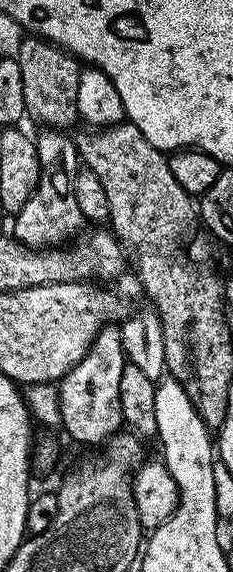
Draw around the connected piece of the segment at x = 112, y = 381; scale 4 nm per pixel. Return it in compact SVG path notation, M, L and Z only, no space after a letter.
M105 324L83 360L68 375L60 379L58 387L62 430L65 430L74 441L104 444L124 426L118 387L122 381L122 368L125 364L119 325Z

